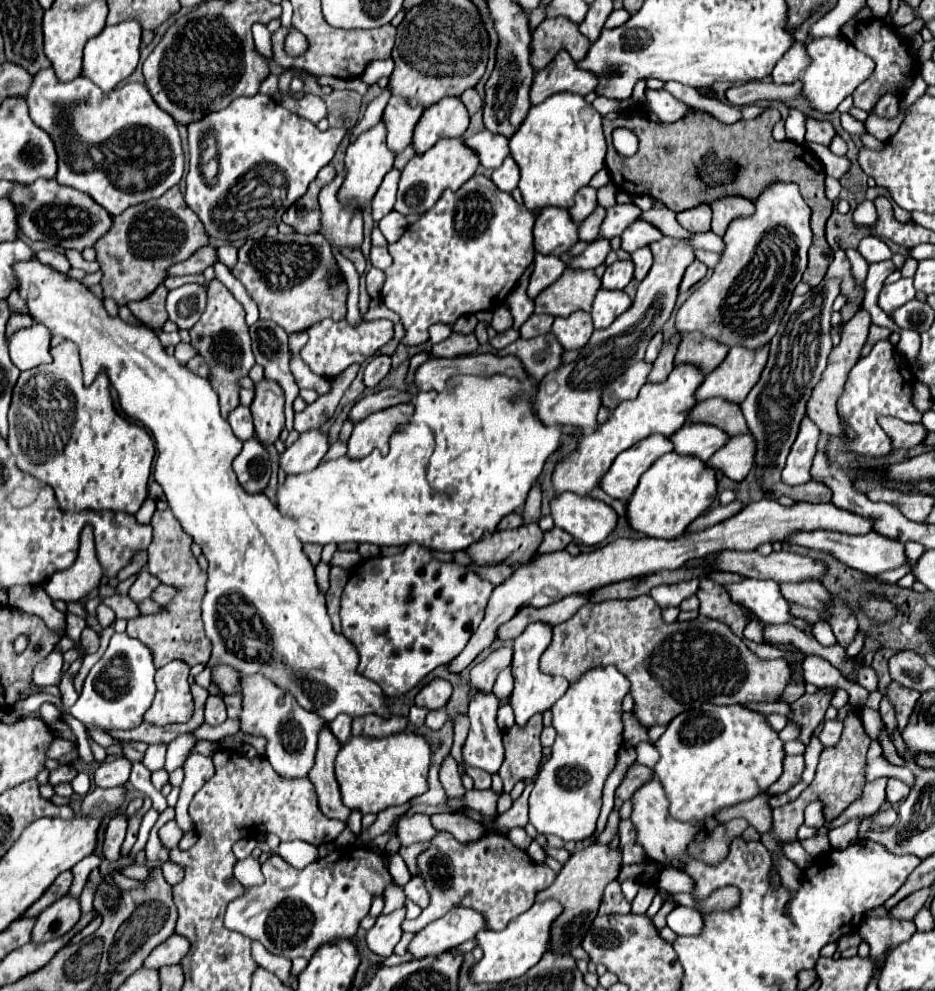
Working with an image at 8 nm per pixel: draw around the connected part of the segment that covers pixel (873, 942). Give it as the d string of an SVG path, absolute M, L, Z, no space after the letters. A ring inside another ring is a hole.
M866 915L858 933L860 937L870 945L870 955L878 957L880 951L888 953L902 941L908 941L916 931L916 925L912 921L900 921L892 919L888 915L872 917Z

